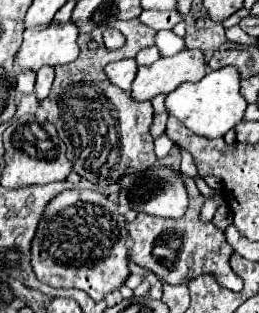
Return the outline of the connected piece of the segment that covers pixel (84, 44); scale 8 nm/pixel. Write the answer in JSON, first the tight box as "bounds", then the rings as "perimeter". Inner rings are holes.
{"bounds":[41,18,155,186],"perimeter":[[[139,18],[117,20],[111,24],[125,36],[125,46],[119,50],[107,50],[101,32],[79,34],[81,54],[69,66],[55,68],[55,82],[49,98],[41,104],[47,110],[47,120],[57,126],[63,142],[67,144],[67,158],[73,170],[97,186],[109,186],[119,182],[125,174],[135,174],[147,170],[155,164],[153,136],[149,134],[149,124],[153,120],[151,102],[133,102],[131,94],[109,86],[103,68],[109,62],[137,56],[139,50],[155,44],[155,30],[145,26]],[[89,42],[97,42],[97,50],[91,54]]]}

